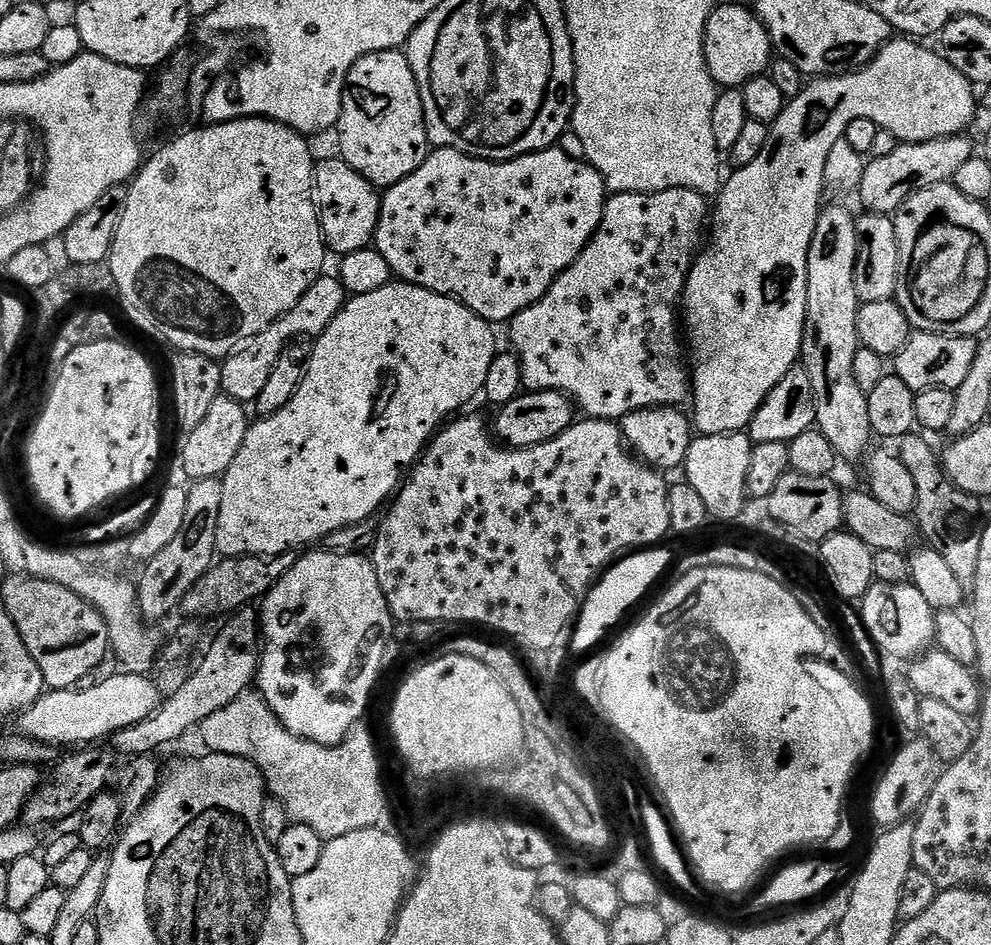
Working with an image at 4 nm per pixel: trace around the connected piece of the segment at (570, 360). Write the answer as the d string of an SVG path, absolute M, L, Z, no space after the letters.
M689 188L609 195L602 222L582 254L543 298L510 322L511 347L520 359L524 388L530 392L562 392L579 411L584 411L581 413L585 417L613 422L639 408L687 405L692 382L685 349L682 344L680 349L676 341L676 324L678 328L686 278L701 251L709 220L709 201Z

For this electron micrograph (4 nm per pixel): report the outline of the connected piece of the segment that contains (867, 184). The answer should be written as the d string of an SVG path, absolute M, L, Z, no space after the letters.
M971 135L947 136L937 140L927 140L917 144L897 143L894 154L886 154L869 159L864 166L858 187L860 204L865 213L876 212L880 216L894 214L918 190L935 184L952 181L954 174L965 162L970 162L974 154Z

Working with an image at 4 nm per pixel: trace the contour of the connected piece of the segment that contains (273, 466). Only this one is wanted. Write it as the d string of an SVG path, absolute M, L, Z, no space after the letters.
M393 282L382 286L382 290L374 290L371 294L349 298L344 303L344 308L338 314L338 318L334 318L334 322L326 326L322 335L315 337L306 378L302 378L294 398L290 398L290 402L286 402L282 410L257 419L257 424L255 421L249 427L242 447L234 457L234 462L230 462L230 466L224 471L222 510L218 514L218 534L216 535L217 553L224 558L281 556L284 552L307 549L315 545L312 544L315 540L316 543L323 541L325 536L334 534L346 526L354 526L363 520L373 519L389 503L390 497L399 489L406 473L420 459L424 449L428 447L441 425L464 410L459 410L459 408L466 407L475 396L479 397L483 393L490 362L494 362L498 354L496 336L492 331L494 331L493 325L483 320L478 314L474 314L474 310L470 310L465 304L460 304L451 296L443 296L426 290L422 286Z

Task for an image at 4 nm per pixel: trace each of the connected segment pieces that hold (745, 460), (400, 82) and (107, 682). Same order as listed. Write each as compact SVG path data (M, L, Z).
M747 431L697 435L693 439L686 454L682 475L690 486L694 486L713 521L736 520L744 512L744 503L749 503L748 475L752 445Z
M403 51L366 54L354 62L344 88L339 132L339 155L377 189L392 188L426 162L430 151L428 124L424 120L420 87Z
M123 670L117 672L117 676L108 676L97 684L89 683L87 687L45 691L25 712L19 713L19 731L44 744L92 746L107 741L118 730L142 722L142 718L150 718L162 702L159 686L148 680L152 678L147 675L134 676Z

